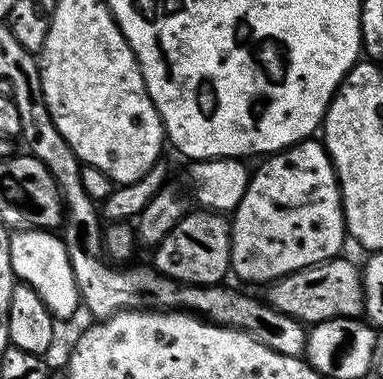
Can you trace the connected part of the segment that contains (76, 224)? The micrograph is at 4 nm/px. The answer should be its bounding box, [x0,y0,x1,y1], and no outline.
[17,99,307,356]

